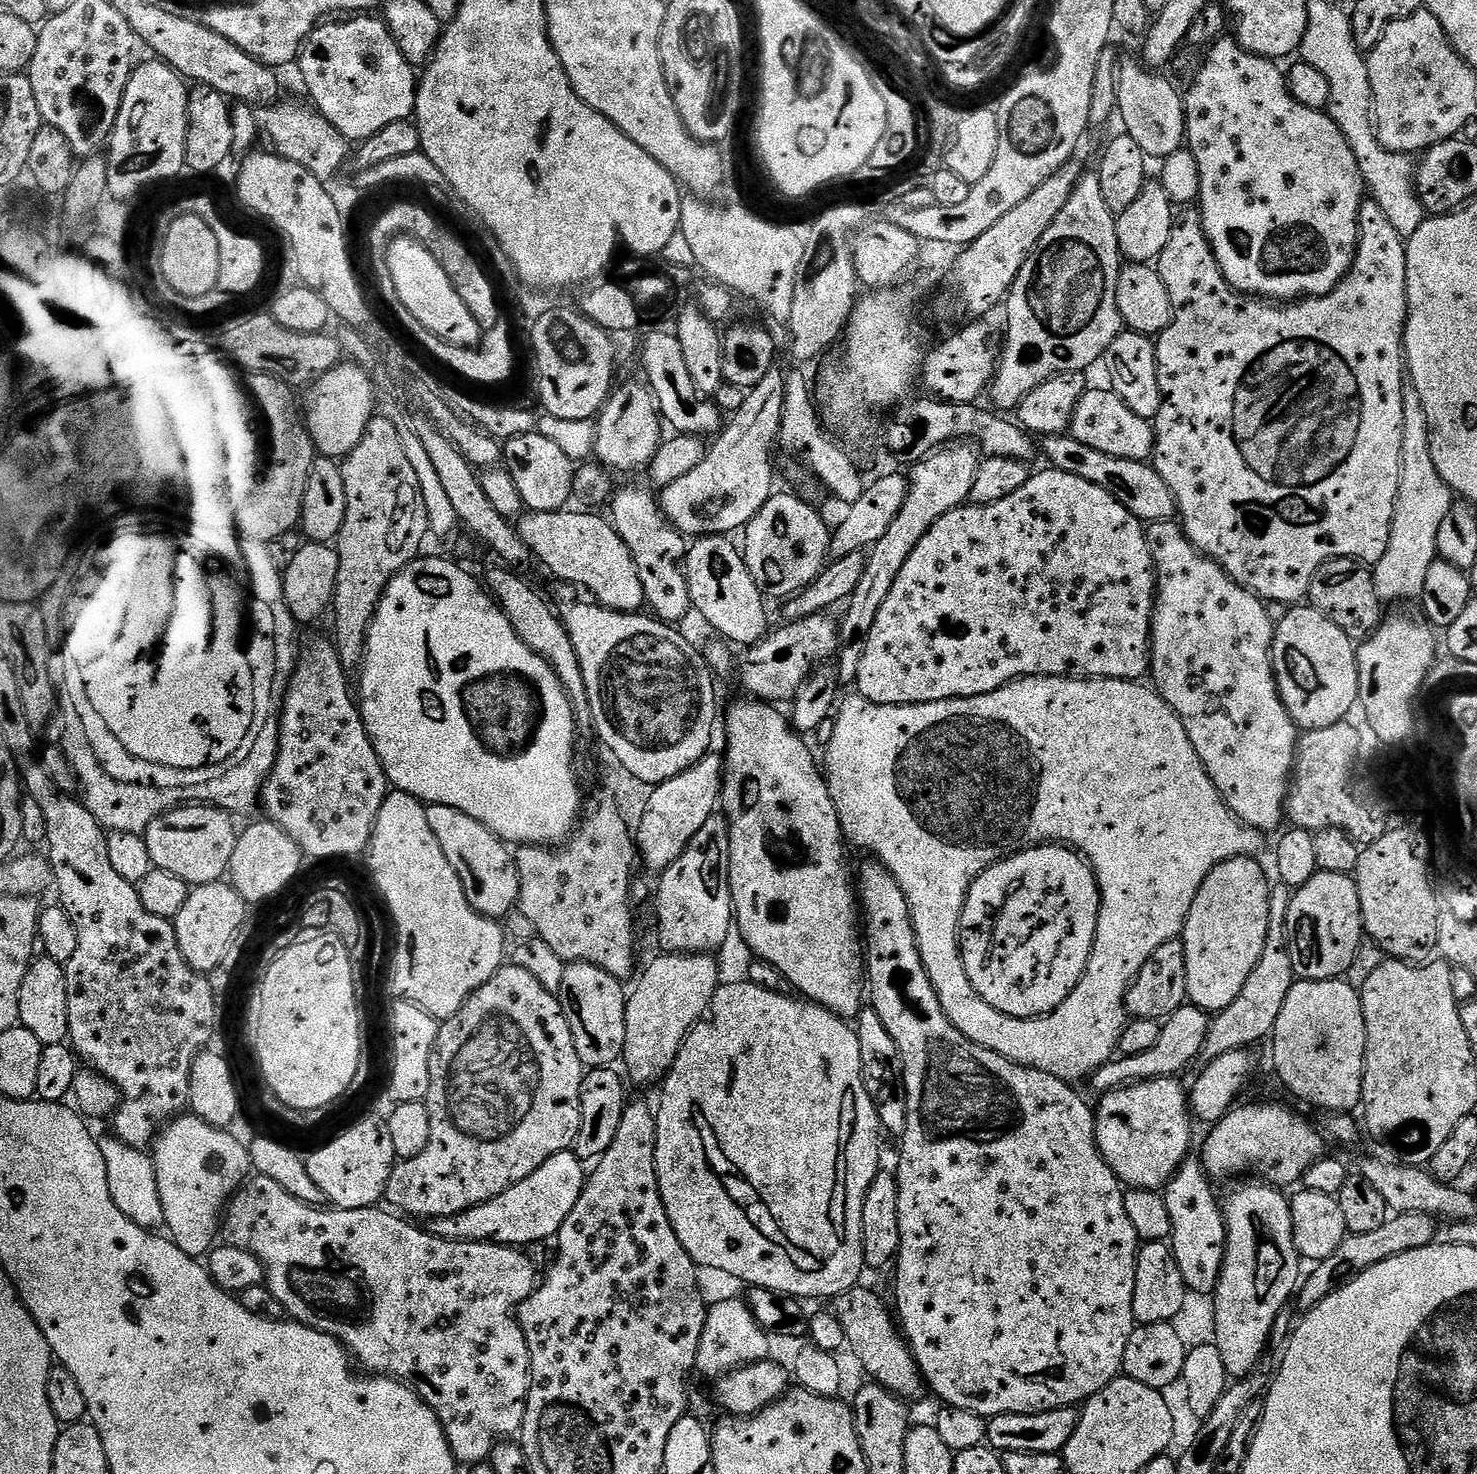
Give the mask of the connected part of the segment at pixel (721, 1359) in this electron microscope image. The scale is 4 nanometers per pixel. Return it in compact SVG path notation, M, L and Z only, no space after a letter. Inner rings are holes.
M743 1299L720 1300L708 1309L706 1326L702 1334L702 1342L698 1346L698 1354L694 1358L696 1368L711 1382L719 1381L720 1377L727 1376L735 1368L742 1368L769 1359L773 1355L772 1344L767 1332L758 1326L754 1314Z

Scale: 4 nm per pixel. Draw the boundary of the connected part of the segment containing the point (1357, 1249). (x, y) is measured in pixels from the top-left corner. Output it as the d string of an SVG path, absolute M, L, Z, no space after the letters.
M1396 1214L1387 1220L1378 1230L1370 1230L1366 1234L1350 1234L1330 1254L1328 1260L1319 1261L1312 1273L1303 1277L1298 1288L1298 1300L1300 1296L1301 1309L1317 1308L1329 1294L1336 1291L1341 1284L1349 1281L1354 1276L1360 1275L1368 1268L1378 1266L1378 1262L1386 1262L1403 1252L1425 1248L1433 1243L1436 1236L1437 1221L1426 1214Z

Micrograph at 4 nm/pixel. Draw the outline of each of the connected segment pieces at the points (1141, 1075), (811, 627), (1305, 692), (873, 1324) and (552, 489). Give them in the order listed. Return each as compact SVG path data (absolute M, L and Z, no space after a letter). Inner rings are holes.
M1185 1002L1181 1008L1174 1010L1174 1014L1163 1021L1158 1042L1154 1042L1151 1050L1133 1056L1120 1056L1108 1061L1090 1077L1090 1084L1097 1088L1097 1093L1112 1092L1115 1088L1122 1088L1126 1084L1135 1084L1138 1080L1157 1080L1167 1076L1176 1078L1183 1068L1200 1060L1200 1051L1206 1042L1209 1013L1203 1012L1191 1002Z
M819 612L810 618L802 618L785 623L785 628L769 631L768 635L759 643L745 647L738 656L738 672L740 668L740 684L745 688L749 697L760 702L780 702L776 700L795 701L800 687L809 680L812 673L821 666L837 659L840 650L840 624L831 620L828 612Z
M1311 606L1289 607L1286 618L1275 625L1272 637L1272 669L1276 672L1276 685L1282 702L1297 729L1304 732L1322 730L1351 717L1352 707L1360 700L1360 679L1356 661L1357 645L1345 632L1338 630L1326 614Z
M857 1286L846 1290L841 1296L831 1301L830 1311L836 1315L838 1322L842 1322L842 1330L848 1339L847 1347L852 1348L858 1363L864 1367L867 1379L874 1384L880 1384L888 1392L894 1393L905 1402L925 1391L924 1376L920 1373L912 1349L904 1339L893 1313L880 1301L876 1292L871 1292L865 1286ZM889 1312L889 1313L888 1313Z
M538 430L510 437L502 444L502 464L507 468L510 478L514 478L514 484L518 486L518 492L522 494L528 512L558 512L569 507L568 499L573 499L576 487L577 465L566 454L566 450L558 446L558 442L546 438Z

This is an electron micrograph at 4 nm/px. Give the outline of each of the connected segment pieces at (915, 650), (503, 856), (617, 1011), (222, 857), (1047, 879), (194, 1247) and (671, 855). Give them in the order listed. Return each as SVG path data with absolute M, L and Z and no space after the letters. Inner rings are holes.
M1049 467L1048 472L1029 475L1026 486L1006 494L1006 498L989 504L969 503L962 508L942 514L926 538L914 546L914 554L906 558L902 574L894 578L894 586L878 618L874 618L874 630L870 630L870 642L862 654L855 691L875 704L929 704L954 698L966 698L978 694L990 694L1013 680L1026 676L1066 676L1095 678L1098 680L1143 681L1152 667L1152 612L1156 609L1156 563L1150 554L1145 525L1130 514L1114 494L1106 494L1102 486L1086 482L1086 478L1074 478L1074 474L1059 472Z
M427 805L426 818L430 821L430 830L434 830L434 838L438 838L438 846L442 846L446 854L446 862L454 866L470 906L474 906L478 914L493 918L503 918L513 911L520 898L513 849L486 830L482 822L470 818L470 814L462 814L462 810L454 810L454 806Z
M569 963L558 993L566 1022L570 1022L572 1041L585 1069L606 1068L623 1057L626 1046L625 985L614 974L593 964Z
M204 802L196 803L163 812L158 819L149 823L147 830L142 833L153 865L182 878L190 886L224 880L229 875L228 867L234 858L238 835L238 827L236 828L235 822L232 821L235 819L229 813Z
M1054 843L1040 844L1036 848L1028 848L1025 852L1018 852L1014 856L1009 856L1006 860L999 860L997 864L987 868L972 883L960 915L960 956L964 959L966 974L974 986L974 990L983 1000L990 1002L990 1006L994 1006L994 1010L1019 1020L1031 1020L1056 1011L1058 1006L1062 1006L1062 1002L1066 1002L1066 998L1072 993L1074 986L1078 986L1078 982L1084 977L1084 971L1096 941L1099 913L1100 887L1092 872L1092 866L1085 857L1071 847Z
M181 1114L171 1124L167 1124L154 1141L156 1153L152 1152L150 1157L156 1166L158 1196L164 1211L163 1227L170 1233L172 1243L193 1258L204 1258L211 1253L217 1243L216 1232L218 1236L222 1228L222 1213L226 1205L240 1191L253 1171L245 1141L240 1141L232 1134L223 1128L210 1126L194 1114Z
M709 754L690 766L690 770L651 789L652 797L640 816L640 825L634 828L639 859L650 871L663 874L686 850L694 834L706 826L710 817L717 815L724 791L725 763L723 755Z

